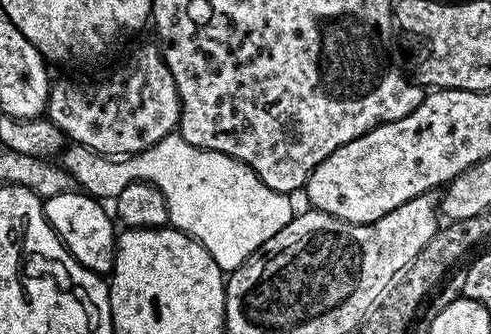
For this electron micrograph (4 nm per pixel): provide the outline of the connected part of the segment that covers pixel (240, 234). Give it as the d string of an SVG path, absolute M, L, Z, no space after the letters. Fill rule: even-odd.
M179 132L163 136L159 144L143 152L118 158L107 154L97 154L86 146L69 144L61 151L59 162L84 193L98 200L117 198L119 192L123 192L123 188L127 188L127 184L132 182L150 182L155 188L159 188L167 204L169 226L201 242L203 248L211 252L215 264L219 264L223 272L238 270L255 251L263 244L267 244L267 240L271 240L271 236L275 236L275 232L279 232L279 228L287 228L287 224L293 219L295 213L294 199L288 194L275 192L275 188L267 188L267 184L259 180L259 176L250 166L223 152L195 148L187 144L187 140L183 140Z

